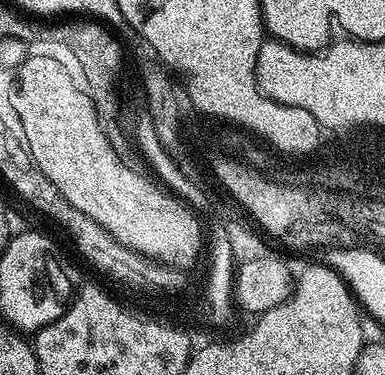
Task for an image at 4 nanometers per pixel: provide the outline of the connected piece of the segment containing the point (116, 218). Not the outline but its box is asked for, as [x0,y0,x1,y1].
[17,58,202,268]

